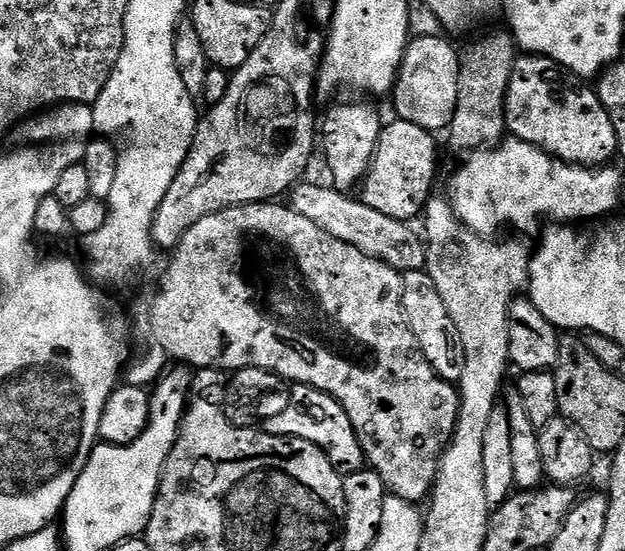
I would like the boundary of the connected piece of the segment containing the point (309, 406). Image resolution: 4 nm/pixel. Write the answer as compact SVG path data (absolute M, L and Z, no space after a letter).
M298 385L293 390L294 396L291 397L290 404L264 423L264 430L270 435L303 439L316 445L343 477L363 470L367 466L366 454L362 452L356 429L352 429L352 421L348 421L346 410L331 395L318 391L315 387Z

